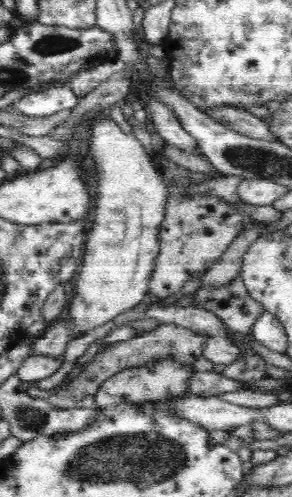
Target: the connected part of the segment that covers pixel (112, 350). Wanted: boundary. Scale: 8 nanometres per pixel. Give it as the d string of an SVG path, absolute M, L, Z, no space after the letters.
M159 324L149 332L138 334L127 341L120 341L106 345L102 351L98 351L87 364L86 369L62 388L58 388L47 400L60 409L95 408L95 395L102 383L110 379L112 375L127 368L136 368L148 363L160 362L161 359L172 359L182 366L193 364L202 357L202 346L207 337L198 335L181 325Z

